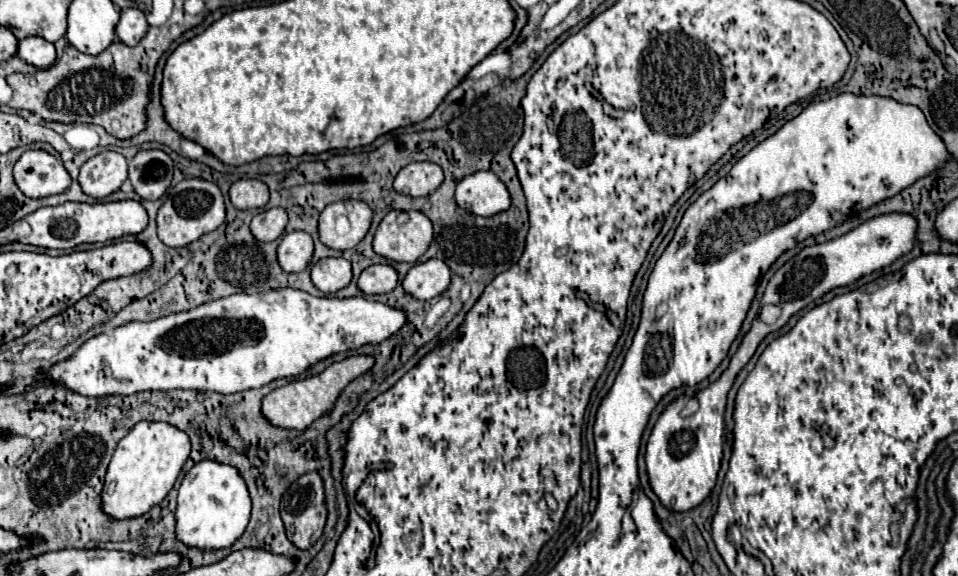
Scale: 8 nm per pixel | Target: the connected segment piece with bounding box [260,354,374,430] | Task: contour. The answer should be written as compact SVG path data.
M348 356L340 362L330 364L326 370L322 370L316 376L304 378L304 380L294 380L288 382L282 388L272 390L268 396L264 396L262 400L262 408L260 412L264 412L264 418L276 426L276 428L296 428L296 430L306 430L316 418L328 414L328 410L334 406L338 394L360 374L364 374L366 370L370 370L374 366L374 358L372 356Z

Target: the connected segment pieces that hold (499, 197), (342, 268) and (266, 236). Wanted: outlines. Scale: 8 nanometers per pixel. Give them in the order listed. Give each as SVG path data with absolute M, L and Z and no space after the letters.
M492 172L464 176L456 186L456 204L476 216L494 216L510 208L510 194Z
M324 258L312 266L312 282L324 294L338 292L352 280L350 262L344 258Z
M270 208L270 210L254 216L250 230L258 242L272 242L284 232L286 224L288 224L286 210L284 208Z

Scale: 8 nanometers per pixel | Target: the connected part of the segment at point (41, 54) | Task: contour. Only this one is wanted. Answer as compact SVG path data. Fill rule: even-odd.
M30 36L18 42L18 56L38 70L44 70L56 62L56 48L40 36Z

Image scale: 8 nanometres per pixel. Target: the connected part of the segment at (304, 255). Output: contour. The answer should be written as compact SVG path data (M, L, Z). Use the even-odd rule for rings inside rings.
M296 230L282 238L278 246L278 264L284 272L302 272L314 252L314 244L310 234Z

